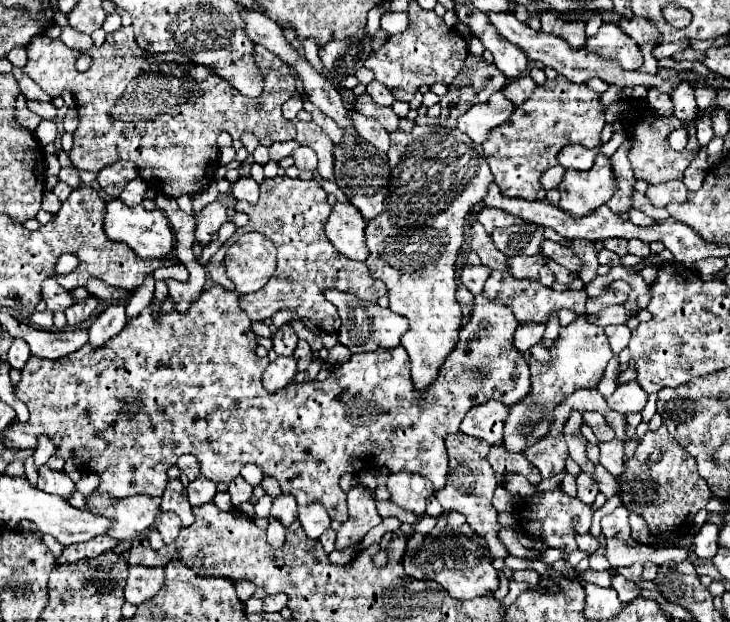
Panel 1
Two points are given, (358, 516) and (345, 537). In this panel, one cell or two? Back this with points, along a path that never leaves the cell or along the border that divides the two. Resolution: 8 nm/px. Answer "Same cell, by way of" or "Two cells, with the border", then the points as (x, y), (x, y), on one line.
Same cell, by way of (350, 527)

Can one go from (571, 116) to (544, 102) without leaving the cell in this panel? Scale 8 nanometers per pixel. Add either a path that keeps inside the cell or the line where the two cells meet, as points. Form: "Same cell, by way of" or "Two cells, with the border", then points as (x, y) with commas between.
Same cell, by way of (557, 113)

